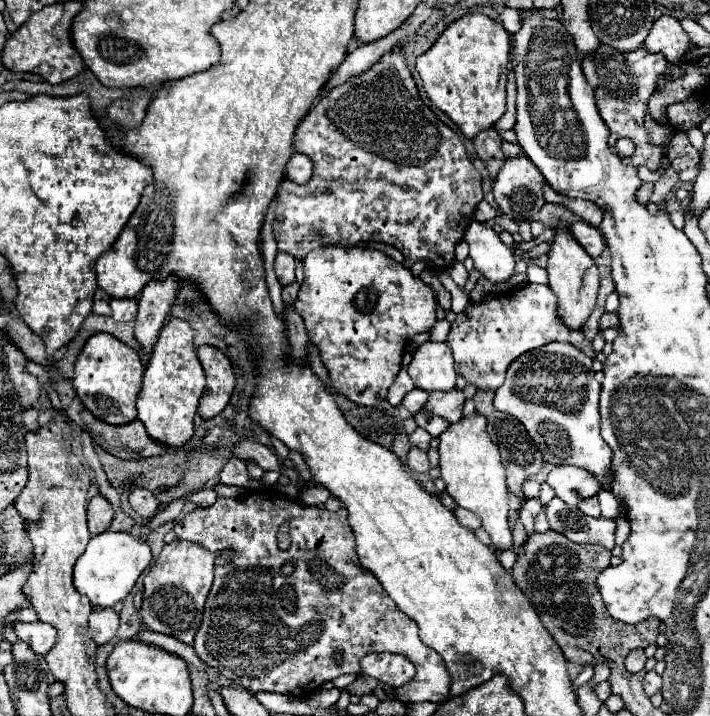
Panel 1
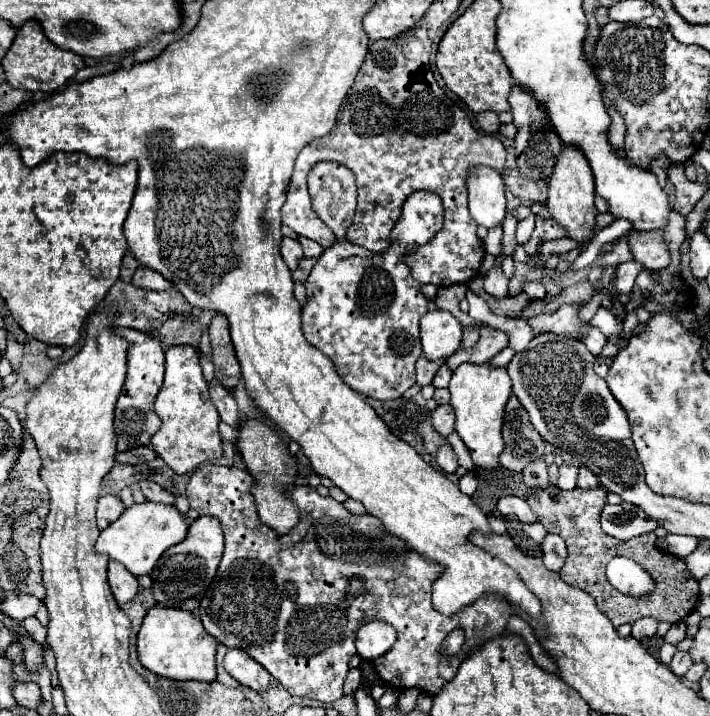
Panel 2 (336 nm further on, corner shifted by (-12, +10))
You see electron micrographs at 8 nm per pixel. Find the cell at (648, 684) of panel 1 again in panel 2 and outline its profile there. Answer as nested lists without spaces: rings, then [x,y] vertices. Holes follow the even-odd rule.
[[[676,650],[672,662],[670,662],[670,668],[676,676],[684,676],[686,670],[692,666],[692,658],[690,658],[690,652],[684,652],[684,650]]]

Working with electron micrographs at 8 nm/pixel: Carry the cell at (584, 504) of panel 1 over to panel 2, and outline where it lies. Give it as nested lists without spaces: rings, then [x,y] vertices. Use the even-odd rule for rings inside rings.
[[[580,468],[578,470],[578,488],[584,488],[584,490],[590,490],[590,488],[596,488],[596,486],[600,486],[600,482],[598,482],[598,478],[588,470],[588,468]]]

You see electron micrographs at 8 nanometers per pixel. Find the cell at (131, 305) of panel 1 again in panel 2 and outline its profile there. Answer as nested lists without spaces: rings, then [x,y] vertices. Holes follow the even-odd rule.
[[[140,266],[132,278],[132,284],[134,286],[144,286],[148,290],[166,290],[170,288],[170,282],[162,276],[162,274],[156,274],[156,270],[150,270],[146,266]]]

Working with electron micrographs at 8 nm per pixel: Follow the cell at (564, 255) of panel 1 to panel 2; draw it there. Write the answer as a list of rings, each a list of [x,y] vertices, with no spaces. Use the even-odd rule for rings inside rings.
[[[562,146],[562,154],[556,160],[554,172],[550,176],[546,206],[552,214],[552,218],[562,228],[568,230],[568,236],[582,242],[584,246],[590,242],[594,222],[596,222],[596,206],[594,206],[596,192],[594,192],[592,178],[594,176],[592,176],[592,170],[590,170],[590,164],[588,164],[586,156],[576,146]]]

